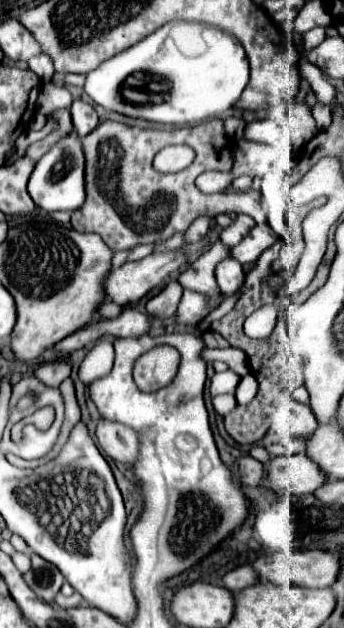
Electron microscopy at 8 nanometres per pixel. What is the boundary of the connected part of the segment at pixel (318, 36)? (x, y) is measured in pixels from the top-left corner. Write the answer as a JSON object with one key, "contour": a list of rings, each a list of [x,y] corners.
{"contour":[[[313,28],[313,30],[305,32],[303,38],[305,38],[305,48],[313,50],[313,48],[317,48],[325,40],[325,28]]]}

